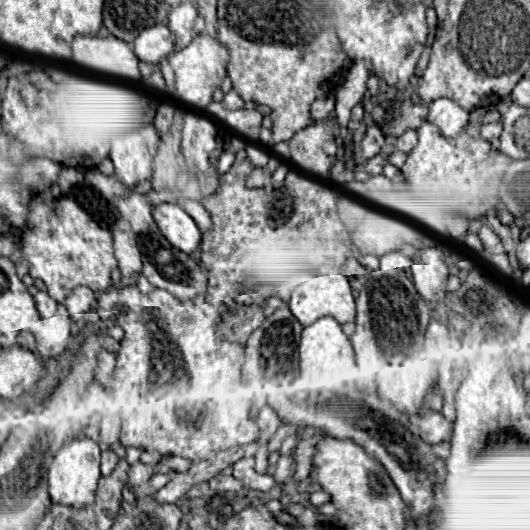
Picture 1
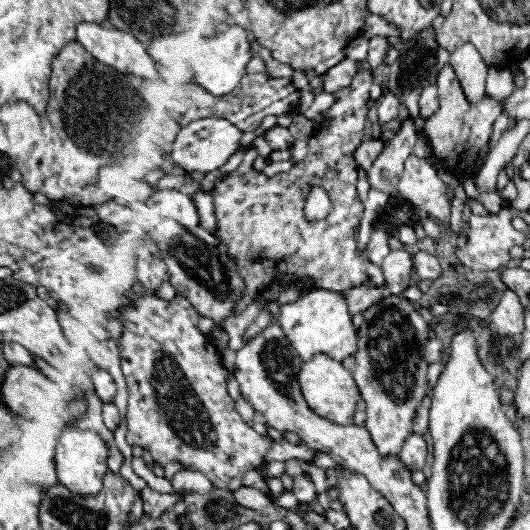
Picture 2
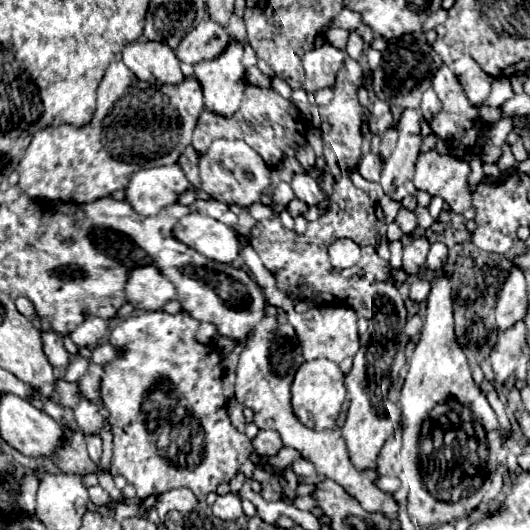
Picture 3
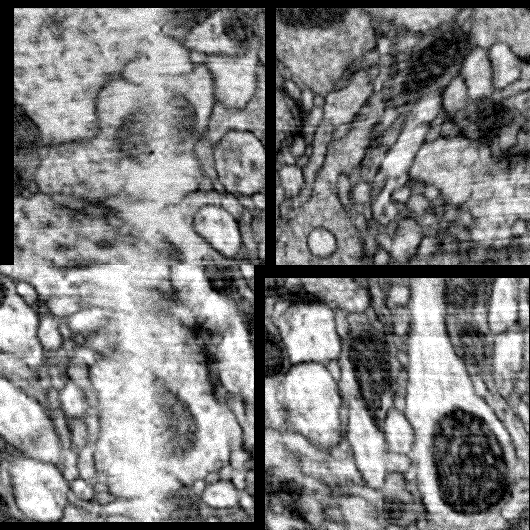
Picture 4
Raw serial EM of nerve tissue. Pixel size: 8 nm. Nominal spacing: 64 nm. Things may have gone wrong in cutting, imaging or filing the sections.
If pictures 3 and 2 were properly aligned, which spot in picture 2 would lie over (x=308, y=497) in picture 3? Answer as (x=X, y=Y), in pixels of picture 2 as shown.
(x=345, y=497)

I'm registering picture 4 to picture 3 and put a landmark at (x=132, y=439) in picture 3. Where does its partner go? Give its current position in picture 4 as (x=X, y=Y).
(x=120, y=435)

